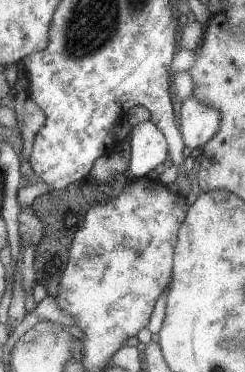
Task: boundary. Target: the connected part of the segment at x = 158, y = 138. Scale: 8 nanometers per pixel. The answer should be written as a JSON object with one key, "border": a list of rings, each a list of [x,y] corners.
{"border":[[[142,120],[130,127],[127,139],[130,160],[127,163],[126,175],[136,179],[142,178],[147,171],[153,170],[166,159],[165,137],[151,120]]]}

